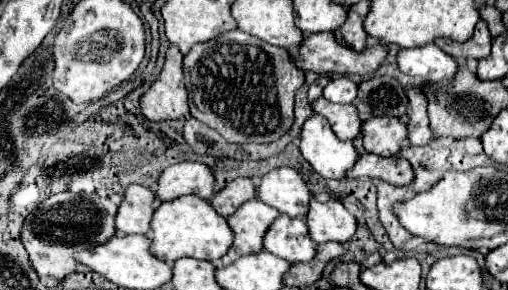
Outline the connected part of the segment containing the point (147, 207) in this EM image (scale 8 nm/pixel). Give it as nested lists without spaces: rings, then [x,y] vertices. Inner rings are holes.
[[[131,184],[125,192],[125,200],[117,210],[115,226],[121,234],[147,234],[149,222],[157,206],[157,196],[147,186]]]

